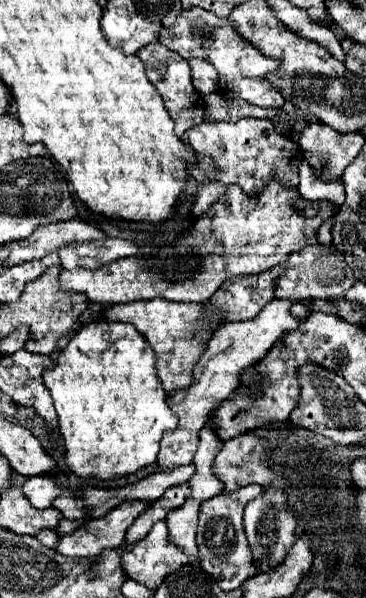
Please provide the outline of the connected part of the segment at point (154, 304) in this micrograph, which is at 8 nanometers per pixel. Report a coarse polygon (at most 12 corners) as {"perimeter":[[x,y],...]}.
{"perimeter":[[118,303],[106,321],[140,329],[166,393],[192,383],[208,339],[198,303]]}

